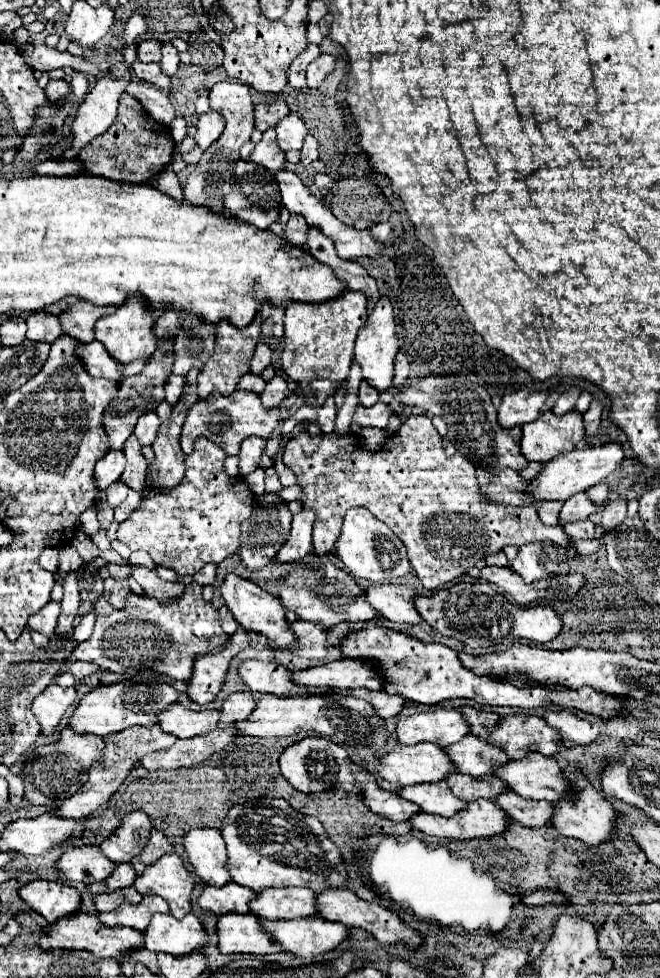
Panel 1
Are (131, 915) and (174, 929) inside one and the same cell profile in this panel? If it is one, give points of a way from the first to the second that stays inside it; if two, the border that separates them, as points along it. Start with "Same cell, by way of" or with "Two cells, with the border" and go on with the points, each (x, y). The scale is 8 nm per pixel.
Two cells, with the border (144, 932), (147, 931), (151, 918), (155, 914), (170, 913)

